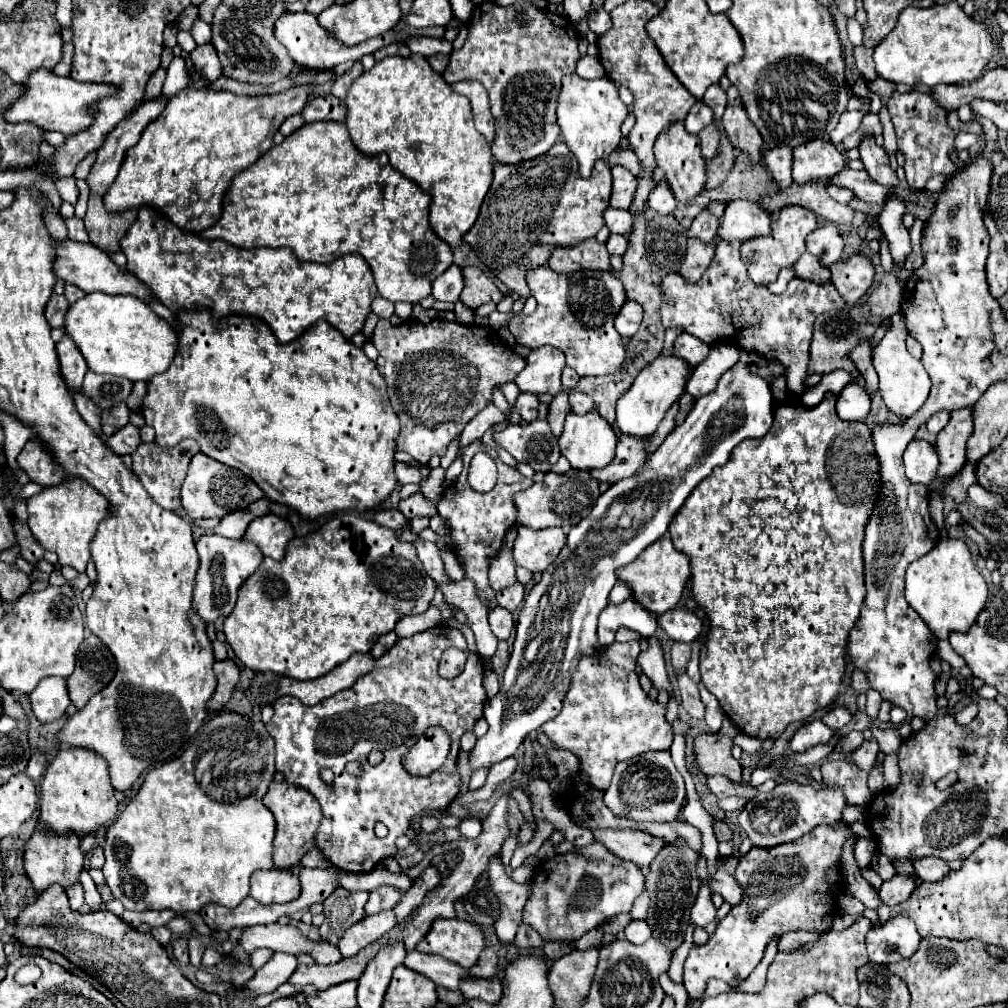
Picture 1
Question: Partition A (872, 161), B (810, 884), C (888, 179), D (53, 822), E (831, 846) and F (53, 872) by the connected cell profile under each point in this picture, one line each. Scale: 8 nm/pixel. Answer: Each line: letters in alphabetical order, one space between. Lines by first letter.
A C
B E
D
F

